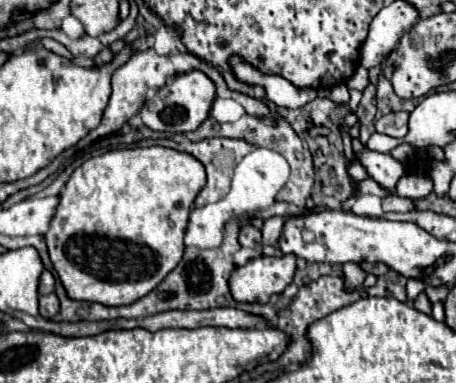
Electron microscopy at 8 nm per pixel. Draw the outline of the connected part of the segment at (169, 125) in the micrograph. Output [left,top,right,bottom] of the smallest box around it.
[141,71,215,133]

